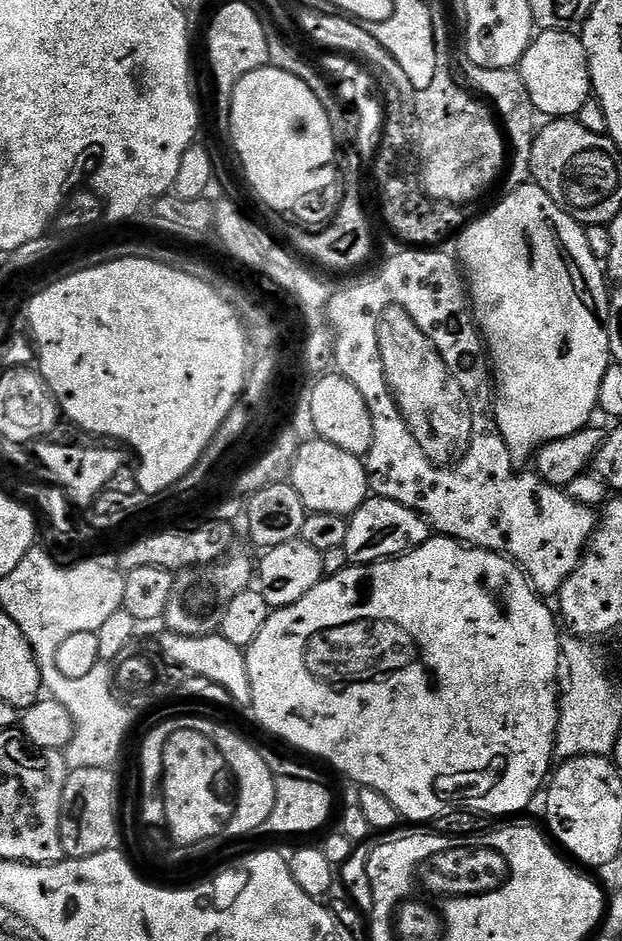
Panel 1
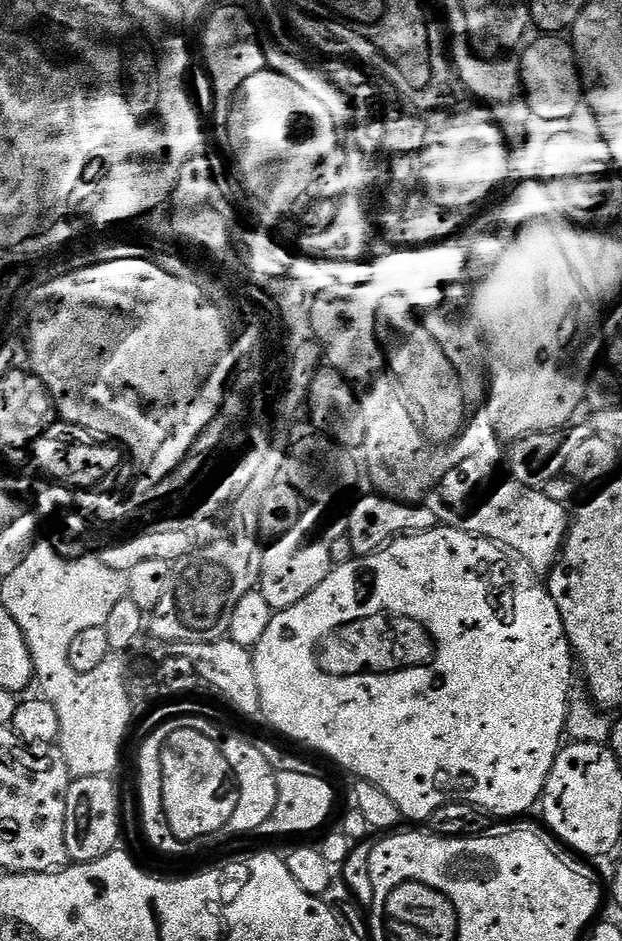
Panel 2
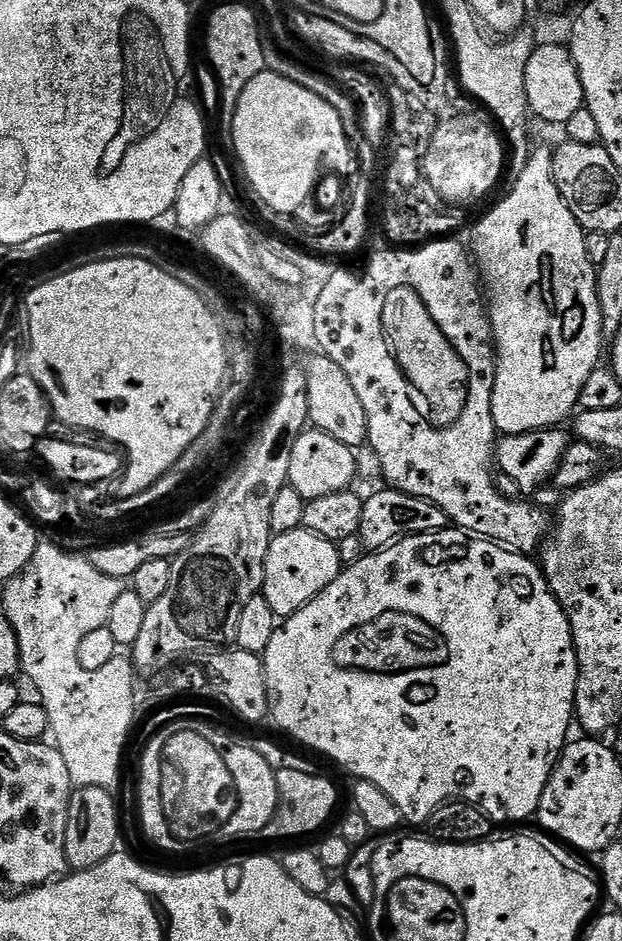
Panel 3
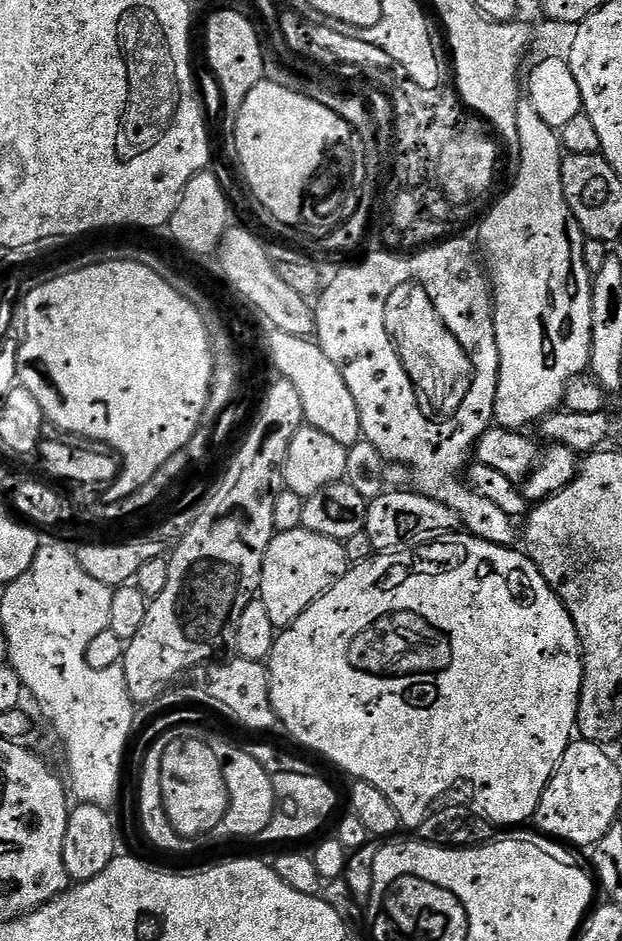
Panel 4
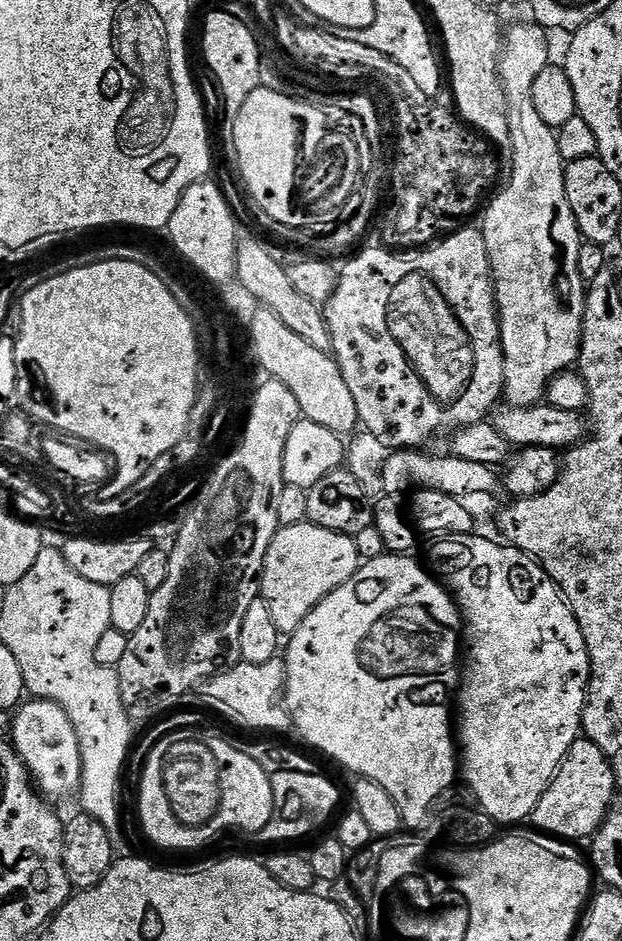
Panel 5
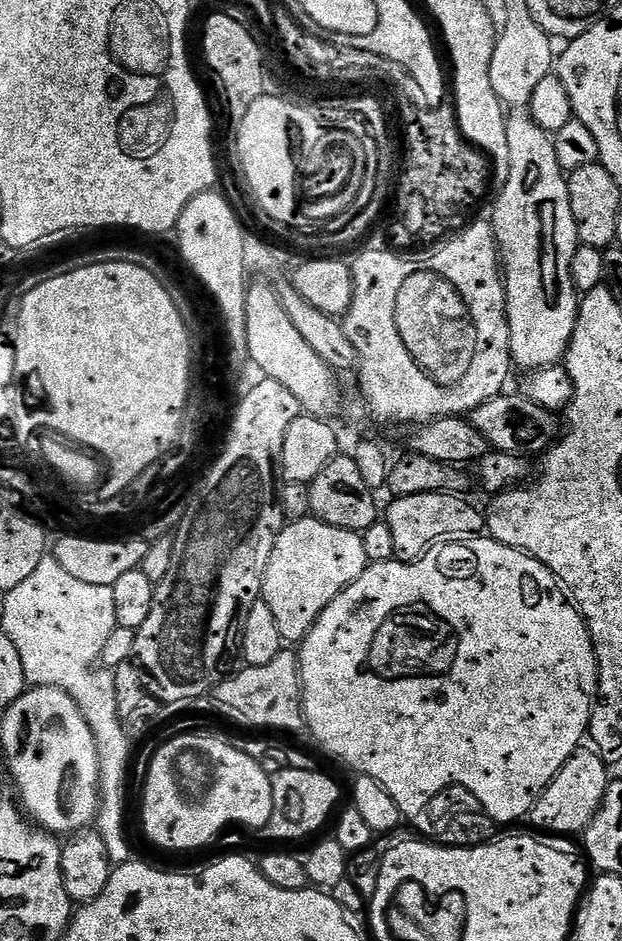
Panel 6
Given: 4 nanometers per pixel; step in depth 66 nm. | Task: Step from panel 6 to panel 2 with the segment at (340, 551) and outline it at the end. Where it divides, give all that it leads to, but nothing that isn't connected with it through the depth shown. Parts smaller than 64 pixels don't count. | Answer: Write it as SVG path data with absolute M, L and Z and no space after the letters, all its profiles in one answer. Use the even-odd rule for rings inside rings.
M303 534L277 536L264 549L258 590L274 610L289 608L310 594L328 577L334 565L328 544Z

